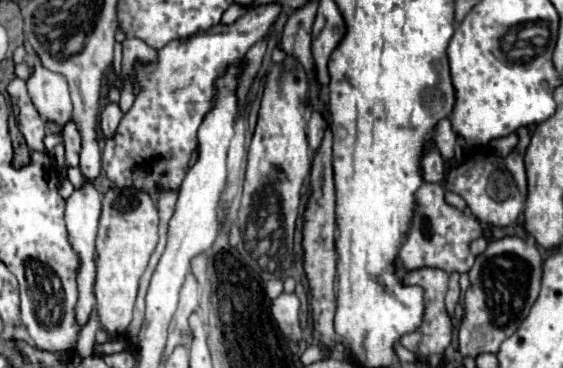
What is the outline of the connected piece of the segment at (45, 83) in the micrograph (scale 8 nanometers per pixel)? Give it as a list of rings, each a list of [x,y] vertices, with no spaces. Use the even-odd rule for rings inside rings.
[[[28,55],[26,63],[34,69],[28,79],[28,93],[34,107],[38,109],[42,121],[56,123],[64,127],[72,119],[72,101],[68,91],[68,81],[60,73],[44,69],[36,55]]]

